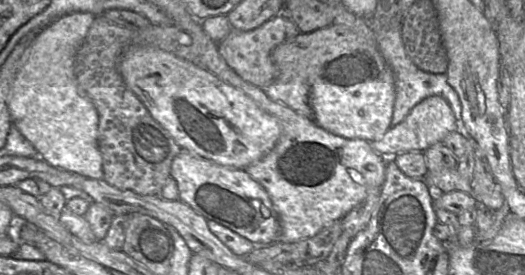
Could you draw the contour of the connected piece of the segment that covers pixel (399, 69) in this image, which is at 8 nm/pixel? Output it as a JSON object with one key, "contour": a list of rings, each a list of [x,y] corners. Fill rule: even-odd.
{"contour":[[[401,25],[391,27],[391,29],[386,32],[377,32],[376,41],[377,47],[391,68],[395,79],[396,98],[391,126],[394,127],[401,123],[409,114],[409,112],[422,100],[429,96],[435,95],[444,98],[448,102],[456,120],[460,125],[462,120],[461,102],[455,90],[447,82],[446,74],[426,72],[419,69],[413,63],[413,61],[407,56],[403,46],[401,37]]]}

